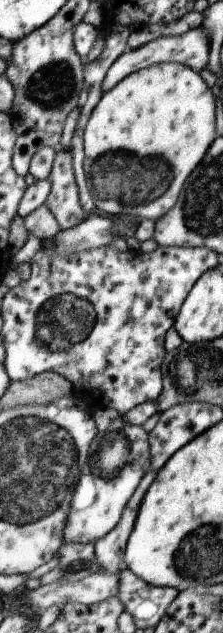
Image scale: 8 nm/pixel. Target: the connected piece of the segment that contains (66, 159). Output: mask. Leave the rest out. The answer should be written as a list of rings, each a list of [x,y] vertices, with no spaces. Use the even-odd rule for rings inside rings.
[[[65,149],[54,154],[48,174],[50,191],[44,205],[53,215],[61,231],[77,226],[84,218],[78,201],[78,190],[72,171],[72,156]]]

